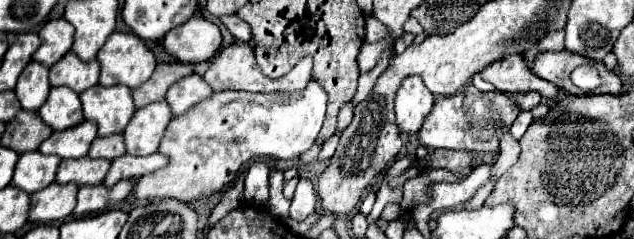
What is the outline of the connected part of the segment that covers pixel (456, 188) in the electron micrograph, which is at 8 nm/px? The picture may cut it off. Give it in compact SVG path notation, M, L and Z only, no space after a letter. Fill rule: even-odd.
M479 166L473 170L465 180L455 182L455 184L435 184L433 186L433 210L451 210L451 208L461 208L471 196L491 180L491 166Z

